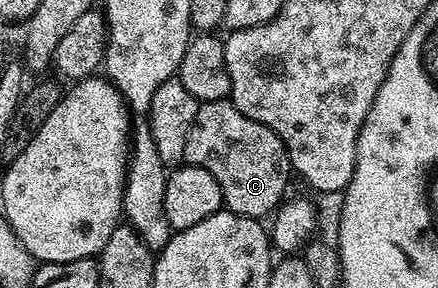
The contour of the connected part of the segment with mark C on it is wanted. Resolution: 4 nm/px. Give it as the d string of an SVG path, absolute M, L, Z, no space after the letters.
M229 98L208 101L199 106L194 127L188 129L184 160L189 166L208 169L208 173L216 177L225 210L259 221L265 220L266 214L269 216L277 212L287 194L286 186L292 180L290 158L284 141L280 141L268 125L260 125L244 117L244 113L240 113Z

